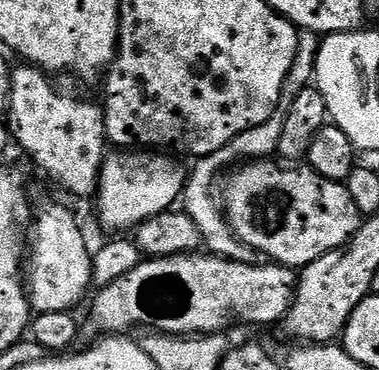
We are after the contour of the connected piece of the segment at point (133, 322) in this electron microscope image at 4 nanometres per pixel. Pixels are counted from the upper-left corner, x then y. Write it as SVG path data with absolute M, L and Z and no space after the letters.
M178 254L175 256L159 256L156 258L145 258L142 259L141 264L139 266L135 266L135 270L131 270L131 274L123 274L123 278L119 278L115 282L111 282L110 284L107 285L107 287L100 289L96 294L92 297L93 300L93 313L90 314L89 316L89 324L91 327L94 328L95 331L101 332L97 334L129 334L132 333L132 328L145 328L141 330L148 330L150 333L153 334L164 334L166 336L212 336L214 334L221 334L224 333L226 330L224 328L229 328L232 326L233 323L236 322L237 316L239 319L242 320L243 323L245 324L277 324L280 325L282 321L284 321L285 315L293 309L293 298L297 294L297 281L299 279L298 273L294 271L294 269L291 268L285 268L281 264L275 264L270 262L267 265L244 265L243 262L237 262L237 261L231 261L227 260L221 256L214 256L212 254L204 254L205 256L201 256L202 254Z

